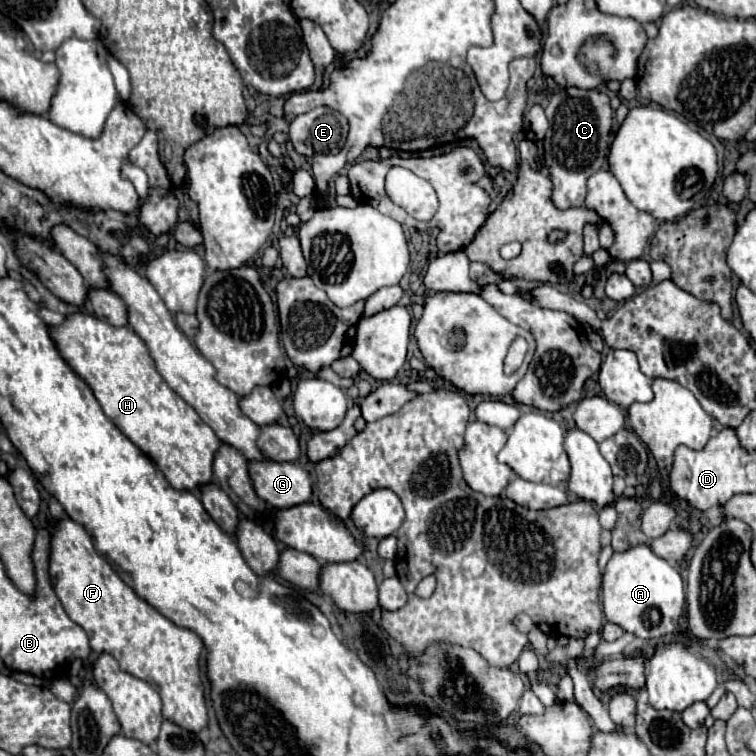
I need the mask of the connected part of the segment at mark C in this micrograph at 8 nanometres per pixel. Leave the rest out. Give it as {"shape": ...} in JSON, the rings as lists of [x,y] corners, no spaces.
{"shape":[[[565,88],[551,96],[545,114],[549,118],[549,130],[545,134],[543,146],[545,166],[553,184],[551,200],[555,208],[561,210],[583,206],[587,196],[587,178],[605,164],[605,158],[609,154],[609,134],[613,126],[609,96],[597,90]]]}

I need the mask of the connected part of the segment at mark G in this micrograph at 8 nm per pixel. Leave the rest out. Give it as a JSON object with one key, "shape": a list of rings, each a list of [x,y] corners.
{"shape":[[[251,460],[249,462],[249,478],[253,488],[261,500],[265,500],[271,508],[291,508],[311,500],[311,478],[309,474],[293,464],[293,462],[273,462],[273,460]]]}

